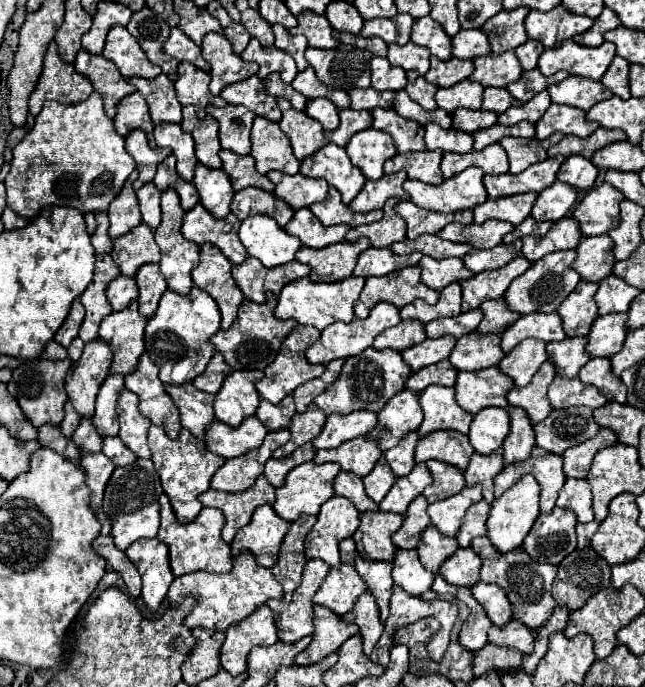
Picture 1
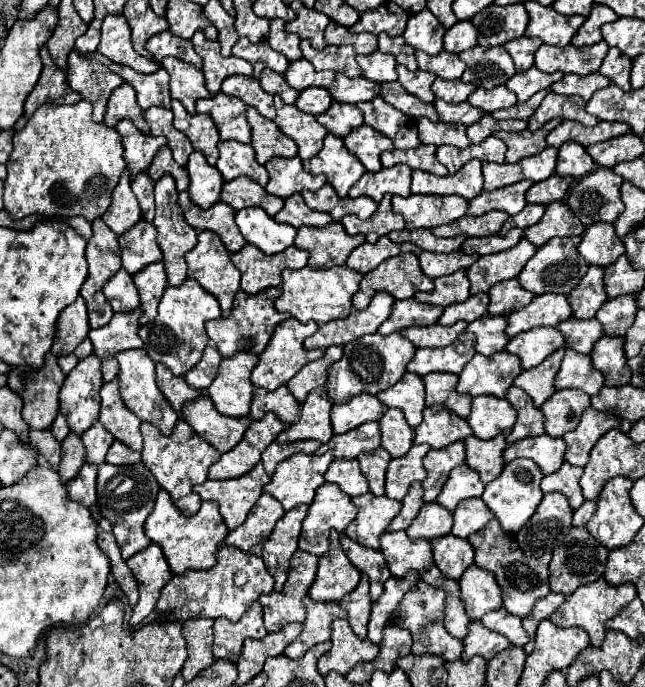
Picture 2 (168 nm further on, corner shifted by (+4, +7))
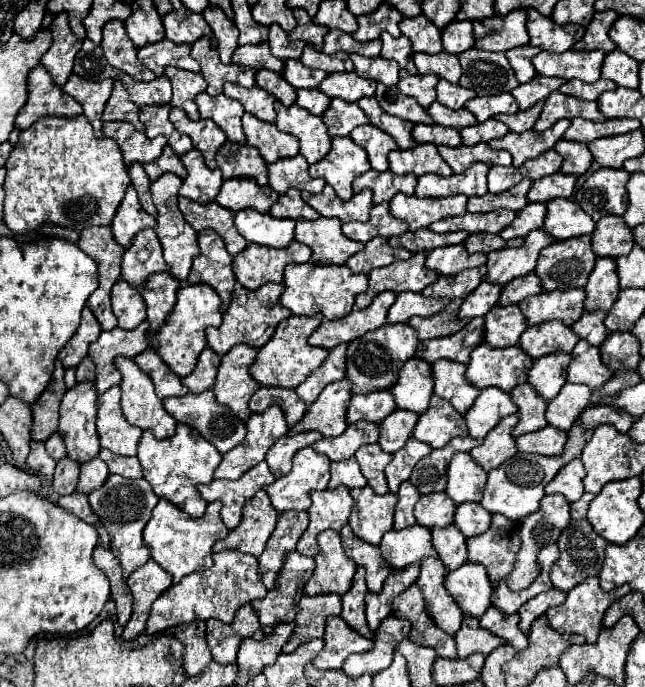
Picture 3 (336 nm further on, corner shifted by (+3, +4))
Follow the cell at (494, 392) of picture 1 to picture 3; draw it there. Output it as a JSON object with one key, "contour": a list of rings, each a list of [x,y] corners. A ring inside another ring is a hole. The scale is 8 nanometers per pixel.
{"contour":[[[481,344],[471,352],[467,366],[467,380],[477,388],[497,386],[503,392],[511,392],[515,386],[527,382],[527,374],[533,366],[533,358],[523,352],[521,346],[493,348]]]}

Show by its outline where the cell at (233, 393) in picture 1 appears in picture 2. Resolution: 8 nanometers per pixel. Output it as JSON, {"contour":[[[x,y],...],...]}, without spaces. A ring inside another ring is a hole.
{"contour":[[[234,355],[220,363],[218,377],[210,385],[210,399],[214,407],[226,417],[246,417],[254,385],[250,373],[256,367],[256,355]]]}

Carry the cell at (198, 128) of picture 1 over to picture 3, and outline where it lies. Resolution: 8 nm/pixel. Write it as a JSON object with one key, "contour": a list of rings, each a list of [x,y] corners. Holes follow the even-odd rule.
{"contour":[[[171,108],[171,116],[169,120],[173,122],[173,126],[179,130],[179,132],[185,132],[191,136],[193,140],[193,146],[197,150],[201,150],[203,158],[205,158],[205,164],[209,168],[217,168],[217,162],[215,162],[215,152],[217,148],[227,140],[227,136],[223,134],[223,130],[211,122],[211,120],[189,120],[187,114],[179,108]]]}

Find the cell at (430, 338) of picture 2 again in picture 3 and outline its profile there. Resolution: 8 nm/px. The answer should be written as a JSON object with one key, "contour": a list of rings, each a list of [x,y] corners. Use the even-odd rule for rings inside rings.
{"contour":[[[455,298],[451,300],[445,310],[441,310],[439,314],[435,314],[435,318],[421,318],[421,316],[415,316],[409,320],[409,324],[417,330],[419,334],[419,340],[431,340],[431,338],[443,338],[443,336],[449,336],[449,334],[455,334],[459,332],[469,320],[467,318],[457,318],[457,310],[461,306],[461,298]]]}

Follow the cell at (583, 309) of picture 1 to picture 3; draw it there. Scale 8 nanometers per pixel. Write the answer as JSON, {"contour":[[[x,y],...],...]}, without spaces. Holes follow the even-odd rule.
{"contour":[[[597,258],[593,272],[589,274],[589,282],[585,286],[587,310],[611,310],[615,298],[619,294],[619,278],[617,278],[617,264],[613,258]]]}

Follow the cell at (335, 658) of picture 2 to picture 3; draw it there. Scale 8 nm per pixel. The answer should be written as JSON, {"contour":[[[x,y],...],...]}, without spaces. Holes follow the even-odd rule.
{"contour":[[[329,616],[325,622],[323,650],[315,656],[313,666],[319,670],[337,670],[343,666],[345,658],[355,652],[367,652],[373,648],[373,640],[357,634],[341,616]]]}

